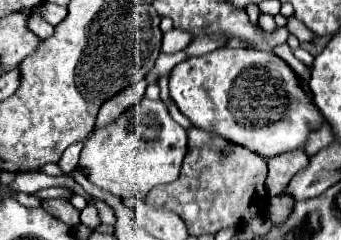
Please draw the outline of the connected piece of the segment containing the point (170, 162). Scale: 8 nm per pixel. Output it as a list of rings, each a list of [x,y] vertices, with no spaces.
[[[141,98],[137,104],[127,108],[115,122],[111,122],[107,126],[101,126],[101,128],[95,128],[89,134],[89,138],[87,138],[87,142],[81,150],[79,168],[83,170],[87,180],[93,182],[95,186],[99,186],[101,190],[105,190],[113,196],[119,196],[119,198],[135,196],[135,198],[143,200],[153,186],[169,184],[169,182],[175,182],[179,178],[179,170],[181,170],[185,150],[187,150],[187,134],[169,116],[167,106],[161,100]]]

